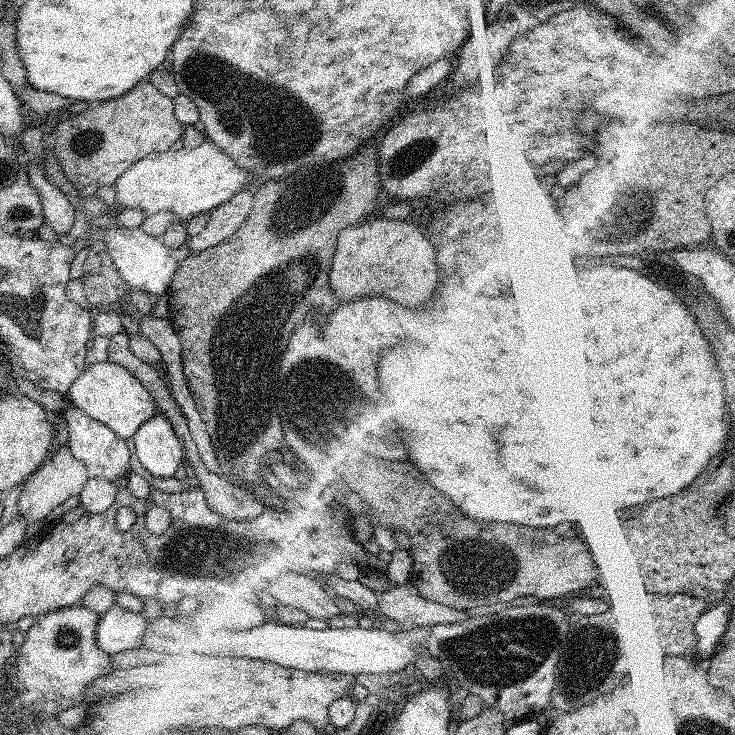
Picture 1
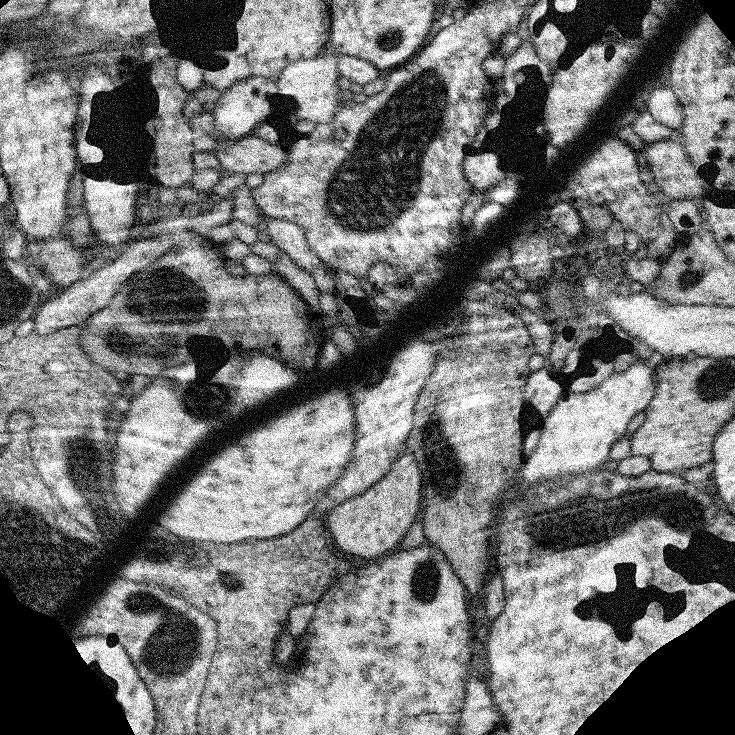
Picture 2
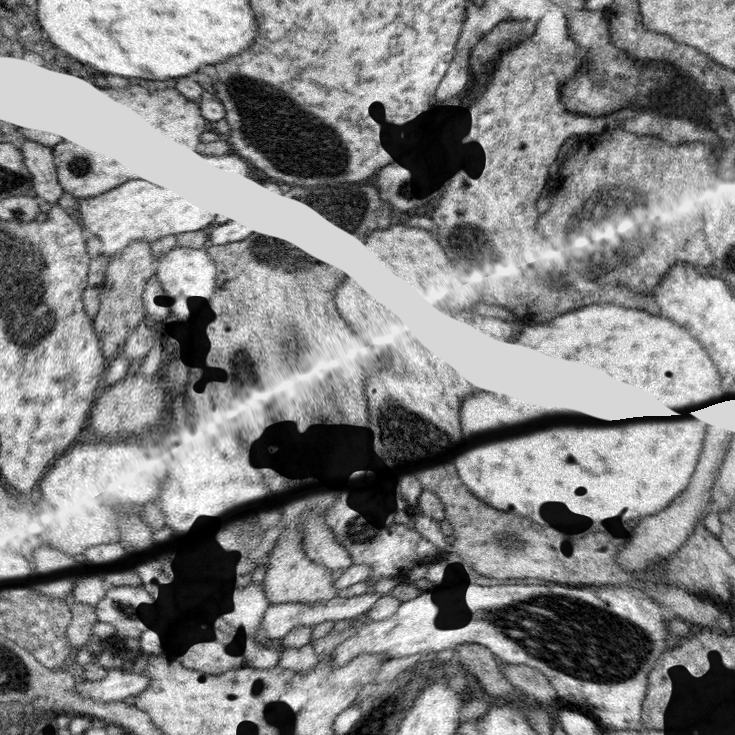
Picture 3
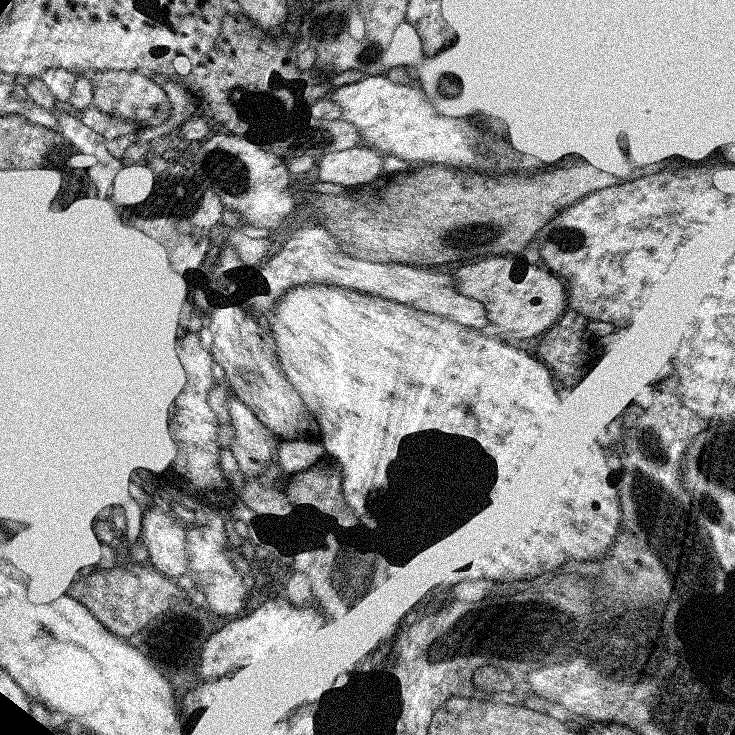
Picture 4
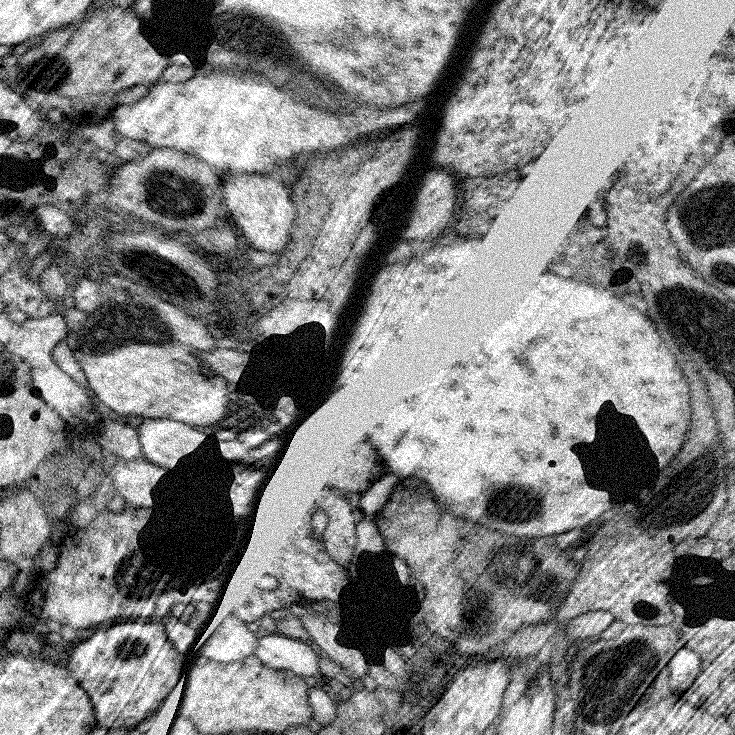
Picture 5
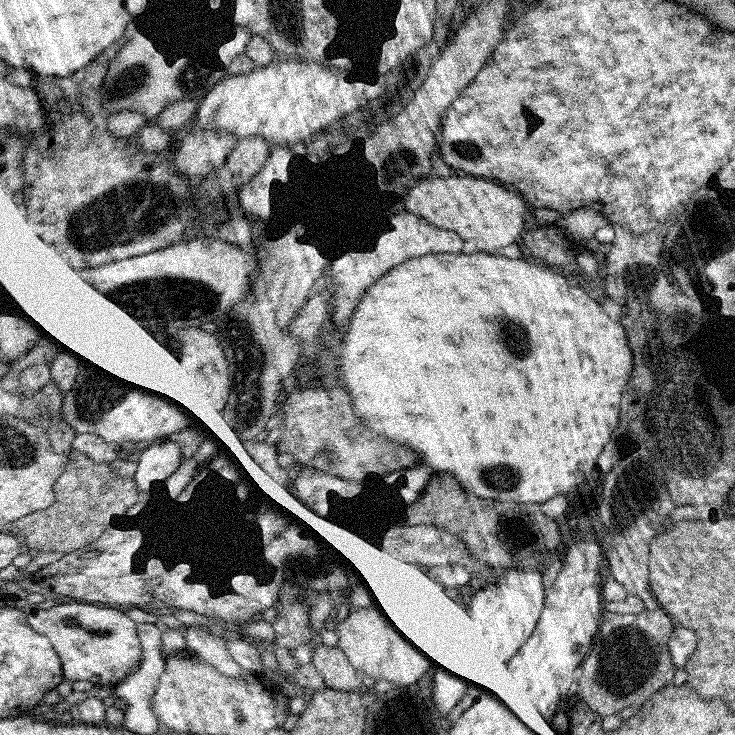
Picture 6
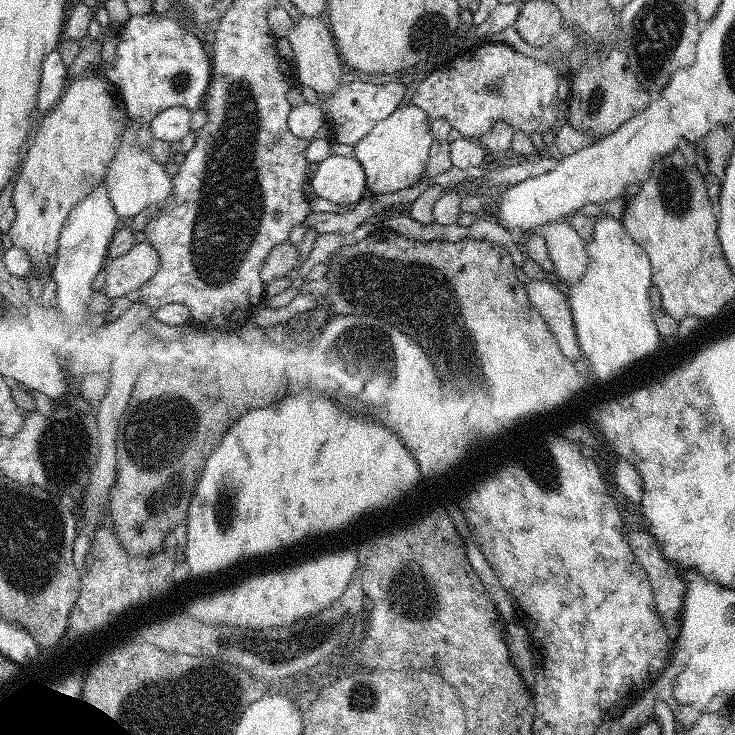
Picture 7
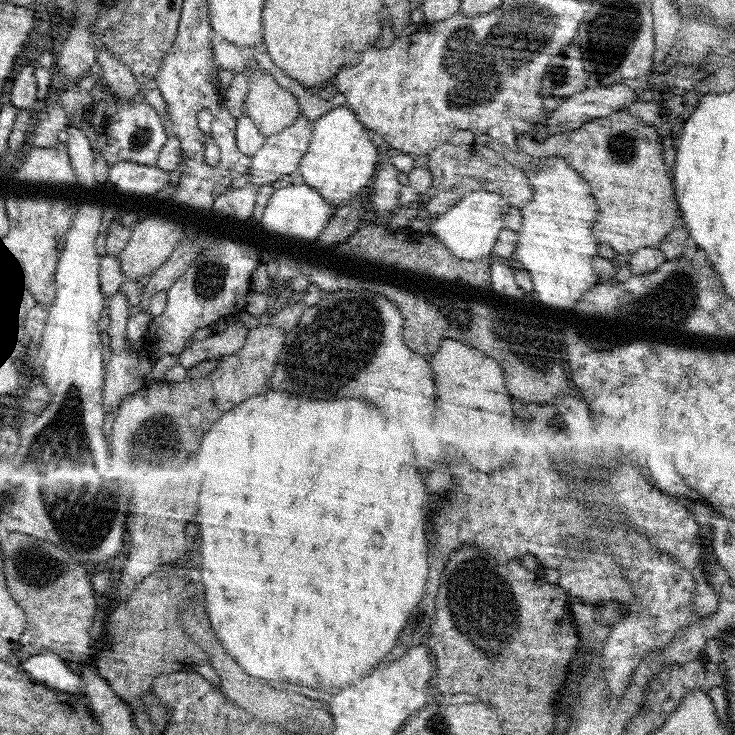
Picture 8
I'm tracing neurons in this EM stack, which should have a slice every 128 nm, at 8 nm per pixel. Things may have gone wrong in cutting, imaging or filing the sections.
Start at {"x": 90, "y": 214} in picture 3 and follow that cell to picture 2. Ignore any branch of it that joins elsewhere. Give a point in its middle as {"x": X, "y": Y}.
{"x": 583, "y": 425}

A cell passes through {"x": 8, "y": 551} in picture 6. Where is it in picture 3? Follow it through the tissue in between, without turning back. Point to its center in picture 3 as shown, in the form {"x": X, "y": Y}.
{"x": 74, "y": 526}

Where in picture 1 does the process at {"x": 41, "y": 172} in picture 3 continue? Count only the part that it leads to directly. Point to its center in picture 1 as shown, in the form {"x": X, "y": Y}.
{"x": 56, "y": 210}

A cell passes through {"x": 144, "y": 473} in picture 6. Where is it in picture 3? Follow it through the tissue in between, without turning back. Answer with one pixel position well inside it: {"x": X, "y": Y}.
{"x": 214, "y": 498}

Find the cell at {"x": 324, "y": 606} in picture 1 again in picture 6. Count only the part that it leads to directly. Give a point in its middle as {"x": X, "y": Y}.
{"x": 338, "y": 675}

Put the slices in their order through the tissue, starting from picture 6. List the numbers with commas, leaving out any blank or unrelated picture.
6, 4, 5, 2, 7, 1, 8, 3

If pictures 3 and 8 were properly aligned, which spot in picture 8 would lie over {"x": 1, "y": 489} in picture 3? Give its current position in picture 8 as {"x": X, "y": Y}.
{"x": 340, "y": 61}

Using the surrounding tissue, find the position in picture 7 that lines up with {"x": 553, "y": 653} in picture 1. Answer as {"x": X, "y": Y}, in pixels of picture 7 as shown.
{"x": 45, "y": 495}

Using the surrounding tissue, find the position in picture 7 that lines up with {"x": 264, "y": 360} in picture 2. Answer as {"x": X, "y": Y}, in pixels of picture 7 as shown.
{"x": 248, "y": 412}

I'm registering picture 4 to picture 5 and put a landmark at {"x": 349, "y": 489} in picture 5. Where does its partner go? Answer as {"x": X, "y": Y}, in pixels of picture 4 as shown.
{"x": 278, "y": 426}

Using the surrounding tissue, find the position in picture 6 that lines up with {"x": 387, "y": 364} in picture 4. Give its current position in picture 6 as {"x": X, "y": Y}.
{"x": 445, "y": 338}

